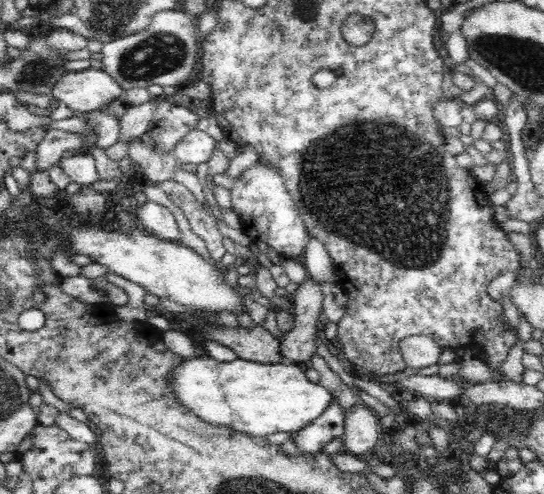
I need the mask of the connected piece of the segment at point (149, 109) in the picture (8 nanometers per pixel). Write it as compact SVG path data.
M156 99L149 100L139 106L126 106L126 111L120 118L120 141L129 144L133 138L139 138L144 132L148 132L149 123L152 119Z

